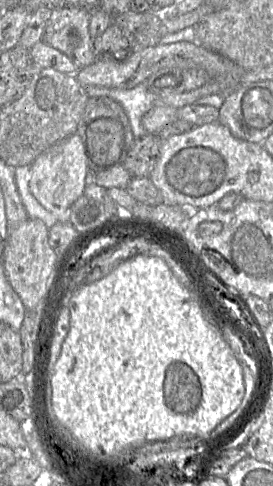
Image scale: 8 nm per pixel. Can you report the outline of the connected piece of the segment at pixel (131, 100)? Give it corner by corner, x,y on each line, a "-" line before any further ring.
147,82
130,89
91,85
86,86
85,91
88,97
106,96
120,103
129,118
134,138
146,133
142,117
156,104
156,96
148,89

